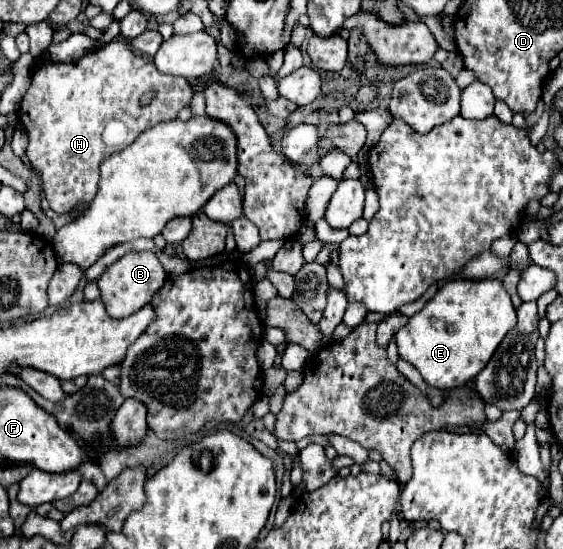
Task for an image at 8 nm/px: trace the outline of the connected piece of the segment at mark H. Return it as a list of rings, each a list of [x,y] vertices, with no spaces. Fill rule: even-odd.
[[[110,41],[100,49],[92,49],[84,57],[72,63],[42,61],[32,73],[30,89],[26,91],[20,103],[20,123],[28,133],[26,155],[32,163],[32,169],[38,171],[42,179],[44,197],[56,213],[68,213],[78,203],[90,203],[96,197],[100,181],[100,163],[126,149],[136,137],[158,123],[172,121],[178,117],[182,107],[188,107],[192,99],[192,87],[188,79],[164,75],[152,63],[134,55],[132,49],[122,41]],[[152,93],[152,101],[142,105],[142,95]]]

